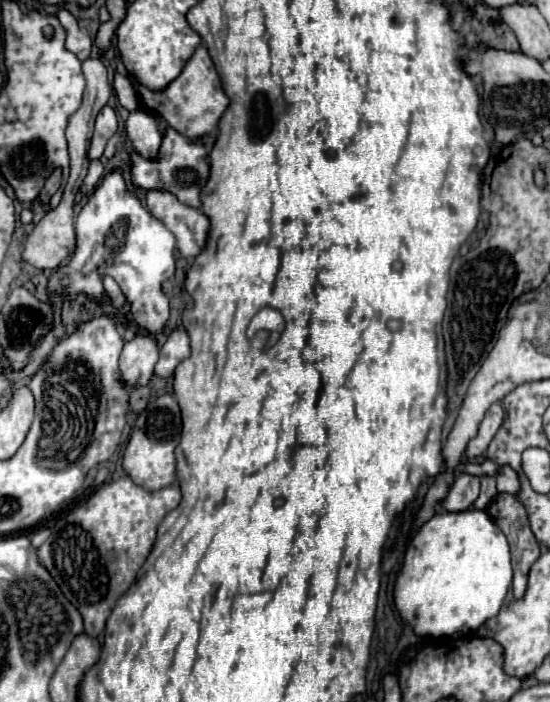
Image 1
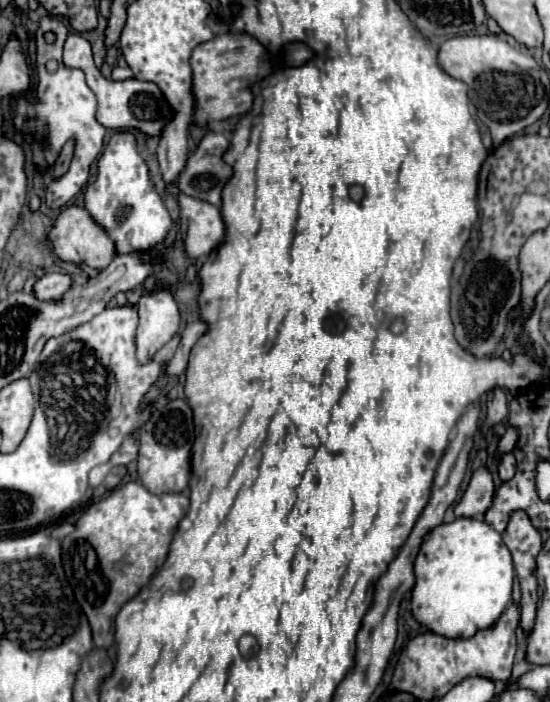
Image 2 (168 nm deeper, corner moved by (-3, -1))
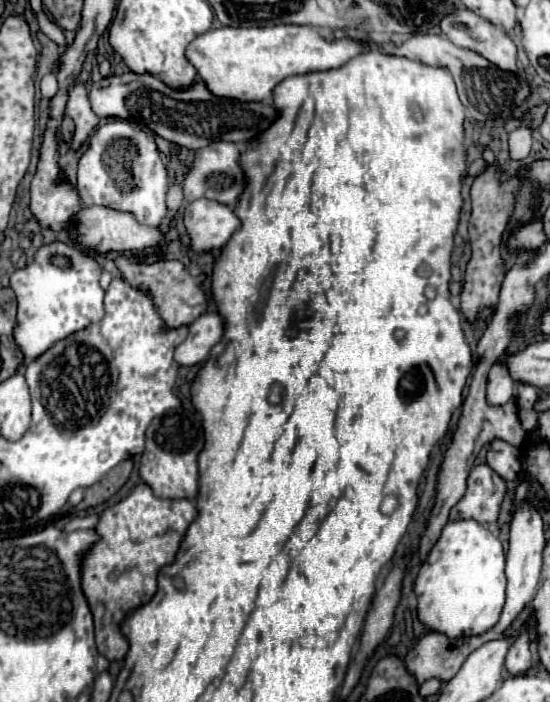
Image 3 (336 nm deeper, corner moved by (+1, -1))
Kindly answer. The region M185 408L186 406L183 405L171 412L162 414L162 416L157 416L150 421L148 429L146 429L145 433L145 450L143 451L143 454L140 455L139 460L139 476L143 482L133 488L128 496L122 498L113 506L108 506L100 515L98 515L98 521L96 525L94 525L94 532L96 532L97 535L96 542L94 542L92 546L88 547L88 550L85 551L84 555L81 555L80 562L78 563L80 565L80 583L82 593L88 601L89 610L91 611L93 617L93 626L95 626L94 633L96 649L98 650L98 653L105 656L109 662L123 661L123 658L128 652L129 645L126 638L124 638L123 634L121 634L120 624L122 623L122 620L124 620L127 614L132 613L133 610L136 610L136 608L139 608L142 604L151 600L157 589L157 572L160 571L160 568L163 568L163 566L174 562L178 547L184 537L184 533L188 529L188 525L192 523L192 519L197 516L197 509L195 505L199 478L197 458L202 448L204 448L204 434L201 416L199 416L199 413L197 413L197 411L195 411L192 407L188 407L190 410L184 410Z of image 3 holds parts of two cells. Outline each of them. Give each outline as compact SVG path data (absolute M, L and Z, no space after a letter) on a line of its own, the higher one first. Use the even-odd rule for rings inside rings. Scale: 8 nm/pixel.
M186 406L166 412L150 421L145 433L145 450L140 455L139 476L155 496L162 499L195 501L198 491L198 454L204 448L201 416Z
M139 483L125 498L108 506L94 525L97 539L88 547L80 562L80 583L82 593L88 601L89 610L95 626L95 644L98 653L110 661L123 661L129 645L121 634L120 624L127 614L151 600L157 589L157 572L160 568L174 562L178 547L188 525L196 518L195 501L187 499L162 499L155 496L150 486Z

